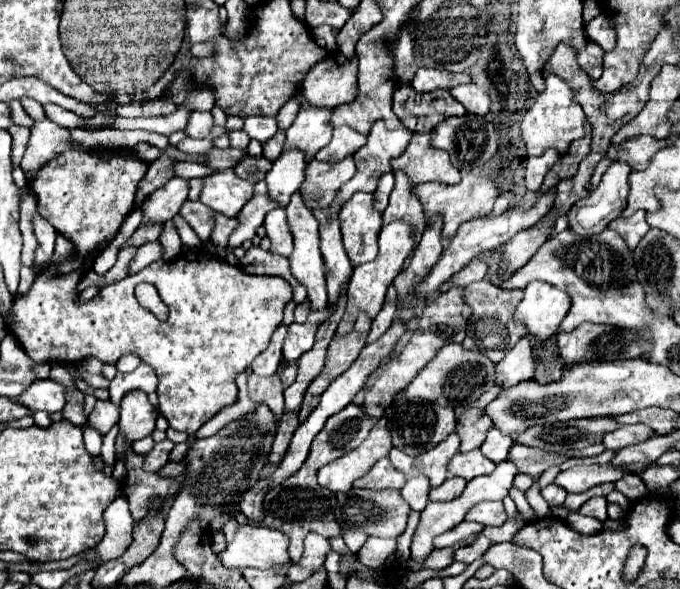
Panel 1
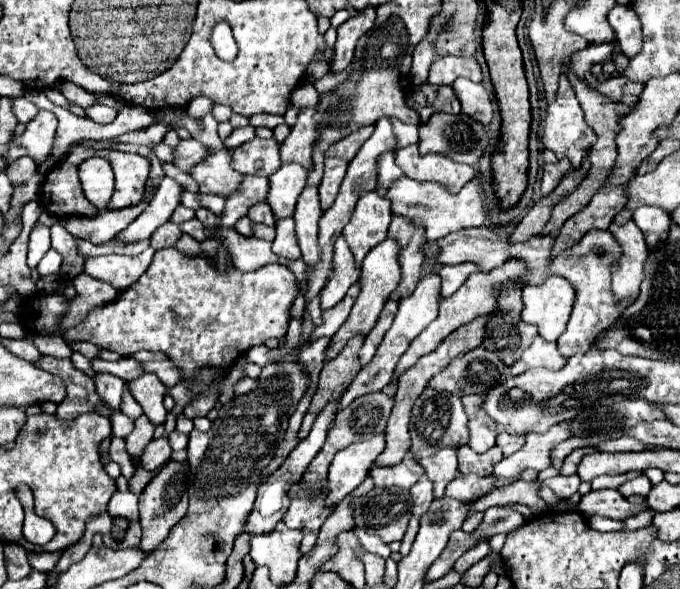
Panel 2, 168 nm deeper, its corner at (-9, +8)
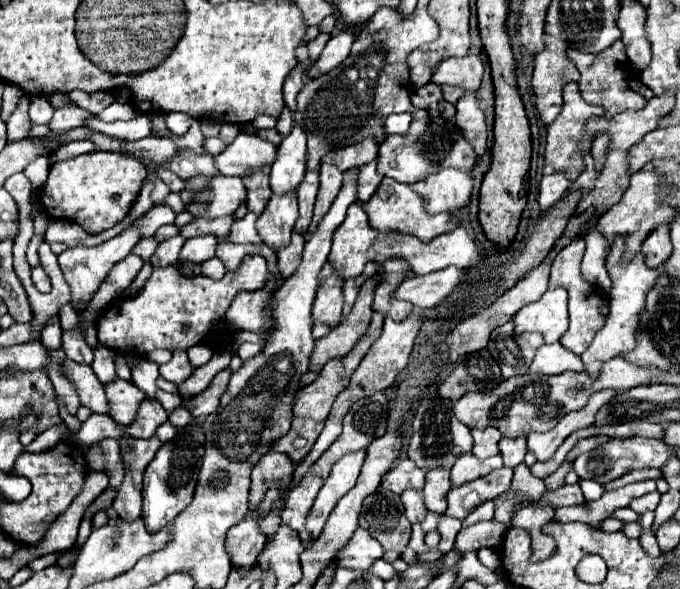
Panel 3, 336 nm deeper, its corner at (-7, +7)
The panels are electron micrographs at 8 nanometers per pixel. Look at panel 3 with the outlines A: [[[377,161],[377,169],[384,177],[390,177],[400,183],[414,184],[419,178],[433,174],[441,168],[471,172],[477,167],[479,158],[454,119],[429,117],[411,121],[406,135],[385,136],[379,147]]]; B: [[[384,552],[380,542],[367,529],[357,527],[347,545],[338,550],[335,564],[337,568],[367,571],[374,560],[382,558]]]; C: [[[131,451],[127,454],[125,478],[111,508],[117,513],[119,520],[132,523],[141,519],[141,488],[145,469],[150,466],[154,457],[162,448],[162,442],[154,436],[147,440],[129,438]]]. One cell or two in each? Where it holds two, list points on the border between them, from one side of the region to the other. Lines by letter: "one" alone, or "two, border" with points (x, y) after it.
A: one
B: one
C: two, border (126, 465), (131, 471), (133, 483), (140, 490)

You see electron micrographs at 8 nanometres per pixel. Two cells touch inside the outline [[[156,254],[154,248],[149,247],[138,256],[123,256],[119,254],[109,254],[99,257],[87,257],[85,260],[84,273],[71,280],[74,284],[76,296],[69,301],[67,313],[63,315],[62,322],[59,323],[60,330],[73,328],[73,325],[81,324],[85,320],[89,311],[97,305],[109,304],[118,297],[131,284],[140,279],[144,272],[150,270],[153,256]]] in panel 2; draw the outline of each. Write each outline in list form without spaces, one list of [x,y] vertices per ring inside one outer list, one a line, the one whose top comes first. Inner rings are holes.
[[[149,247],[138,256],[109,254],[99,257],[87,257],[84,273],[96,280],[107,281],[118,293],[140,279],[144,272],[150,270],[154,248]]]
[[[79,274],[71,280],[74,284],[76,296],[69,301],[67,313],[63,315],[59,323],[60,330],[73,328],[73,325],[81,324],[89,311],[97,305],[109,304],[118,297],[118,291],[107,281],[96,280],[88,274]]]

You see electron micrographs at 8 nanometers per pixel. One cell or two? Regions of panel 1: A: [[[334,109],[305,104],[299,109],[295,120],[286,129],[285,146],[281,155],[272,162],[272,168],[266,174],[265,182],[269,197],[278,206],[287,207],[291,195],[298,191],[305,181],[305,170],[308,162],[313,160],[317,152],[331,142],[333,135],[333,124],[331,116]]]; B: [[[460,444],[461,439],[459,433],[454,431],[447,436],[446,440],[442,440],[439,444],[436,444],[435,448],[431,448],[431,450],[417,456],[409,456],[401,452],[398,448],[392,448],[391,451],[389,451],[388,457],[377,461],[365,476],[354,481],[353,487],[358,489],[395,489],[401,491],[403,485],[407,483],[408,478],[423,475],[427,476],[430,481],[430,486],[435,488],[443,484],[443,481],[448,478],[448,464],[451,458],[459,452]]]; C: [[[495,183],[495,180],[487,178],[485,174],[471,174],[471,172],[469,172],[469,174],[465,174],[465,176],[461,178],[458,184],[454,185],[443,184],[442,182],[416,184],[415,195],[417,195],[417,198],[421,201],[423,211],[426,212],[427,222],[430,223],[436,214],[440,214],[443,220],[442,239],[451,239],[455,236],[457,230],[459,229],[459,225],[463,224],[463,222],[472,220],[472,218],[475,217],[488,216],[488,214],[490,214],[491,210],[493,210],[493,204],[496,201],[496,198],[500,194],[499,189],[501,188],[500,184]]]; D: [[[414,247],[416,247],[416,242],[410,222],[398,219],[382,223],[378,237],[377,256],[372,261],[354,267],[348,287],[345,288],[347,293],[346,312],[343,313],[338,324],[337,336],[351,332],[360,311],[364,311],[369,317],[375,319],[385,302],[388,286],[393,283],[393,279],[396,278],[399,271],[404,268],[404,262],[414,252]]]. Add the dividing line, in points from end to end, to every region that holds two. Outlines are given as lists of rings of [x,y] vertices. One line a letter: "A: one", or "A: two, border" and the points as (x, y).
A: two, border (284, 149), (297, 147), (304, 154), (307, 163)
B: two, border (388, 457), (390, 463), (407, 478)
C: one
D: one

